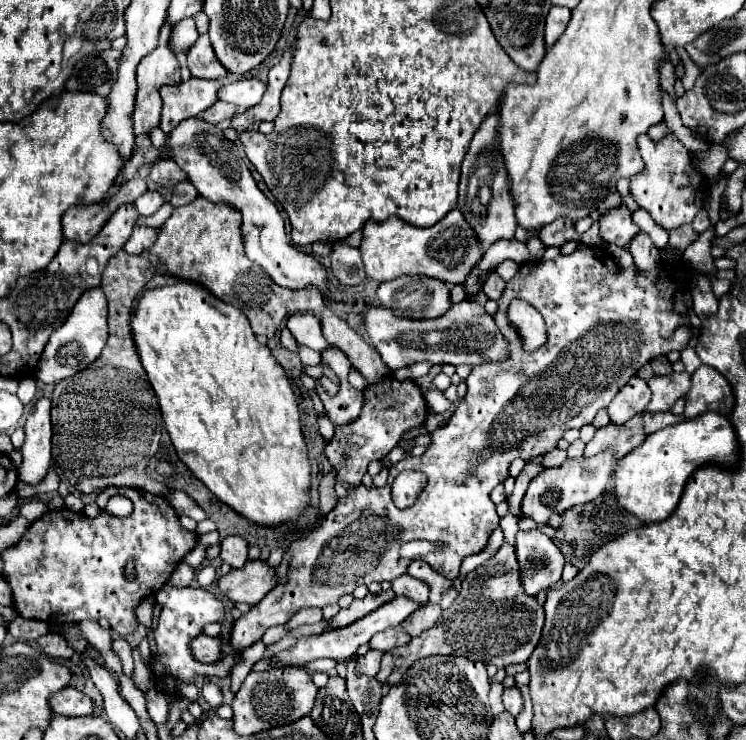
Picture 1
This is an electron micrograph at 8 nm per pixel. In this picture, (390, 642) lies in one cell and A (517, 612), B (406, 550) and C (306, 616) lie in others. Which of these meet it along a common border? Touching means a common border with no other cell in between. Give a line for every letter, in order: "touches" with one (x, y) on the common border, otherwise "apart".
A: touches (401, 645)
B: apart
C: apart

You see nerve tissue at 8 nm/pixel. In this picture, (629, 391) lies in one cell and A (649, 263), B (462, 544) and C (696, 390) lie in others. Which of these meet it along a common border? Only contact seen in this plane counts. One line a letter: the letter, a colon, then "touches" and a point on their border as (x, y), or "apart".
A: apart
B: touches (621, 388)
C: apart

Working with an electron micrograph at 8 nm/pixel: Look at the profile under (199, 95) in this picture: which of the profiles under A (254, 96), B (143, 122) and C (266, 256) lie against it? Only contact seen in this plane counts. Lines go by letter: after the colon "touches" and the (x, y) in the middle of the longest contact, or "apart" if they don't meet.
A: touches (217, 92)
B: touches (161, 98)
C: touches (182, 120)

